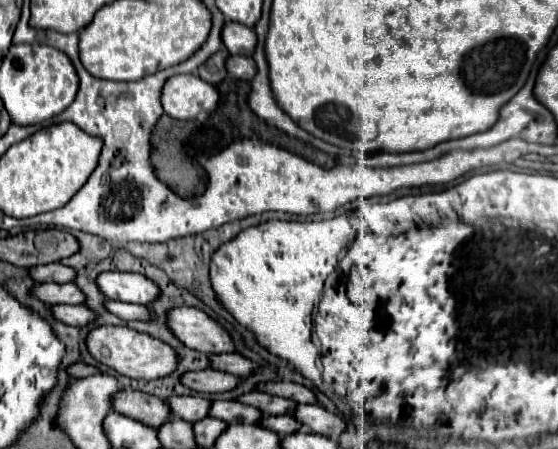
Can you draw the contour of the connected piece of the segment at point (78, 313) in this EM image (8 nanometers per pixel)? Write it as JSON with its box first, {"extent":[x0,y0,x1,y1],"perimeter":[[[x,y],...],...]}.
{"extent":[51,305,95,325],"perimeter":[[[51,305],[51,315],[67,325],[87,325],[95,315],[85,305]]]}

